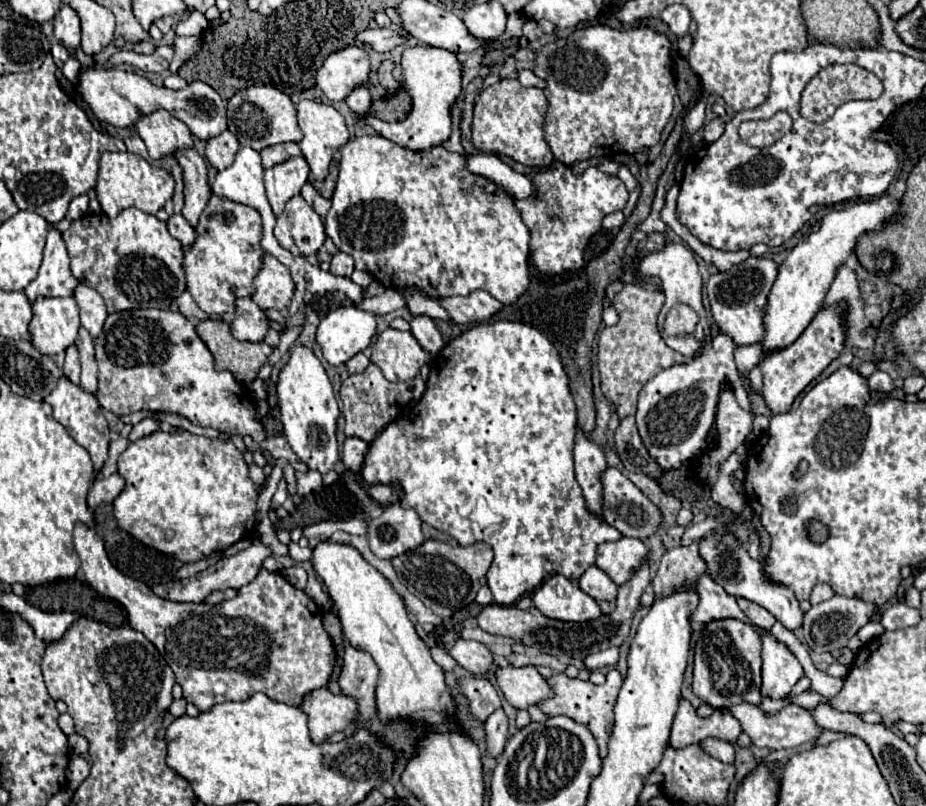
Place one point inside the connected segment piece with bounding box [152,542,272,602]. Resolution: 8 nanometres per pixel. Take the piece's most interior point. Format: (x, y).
(233, 572)

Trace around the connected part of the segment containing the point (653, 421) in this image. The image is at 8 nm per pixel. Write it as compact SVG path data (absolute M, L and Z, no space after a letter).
M718 334L698 356L662 370L642 388L636 424L644 446L664 470L688 466L706 452L706 436L714 424L722 384L740 378L732 352L734 342Z

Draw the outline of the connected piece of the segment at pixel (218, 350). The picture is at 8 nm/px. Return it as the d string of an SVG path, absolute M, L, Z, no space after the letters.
M202 320L196 332L212 352L216 370L228 370L244 386L252 384L260 366L266 364L266 344L234 340L222 320Z

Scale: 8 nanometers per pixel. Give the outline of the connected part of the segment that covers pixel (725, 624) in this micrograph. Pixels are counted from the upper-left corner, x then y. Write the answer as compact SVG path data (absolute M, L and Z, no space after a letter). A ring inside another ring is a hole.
M736 618L708 622L704 626L702 636L696 642L696 652L694 652L694 680L692 680L694 694L714 708L724 708L740 702L760 704L762 702L760 652L762 652L760 634L756 632L754 624Z

